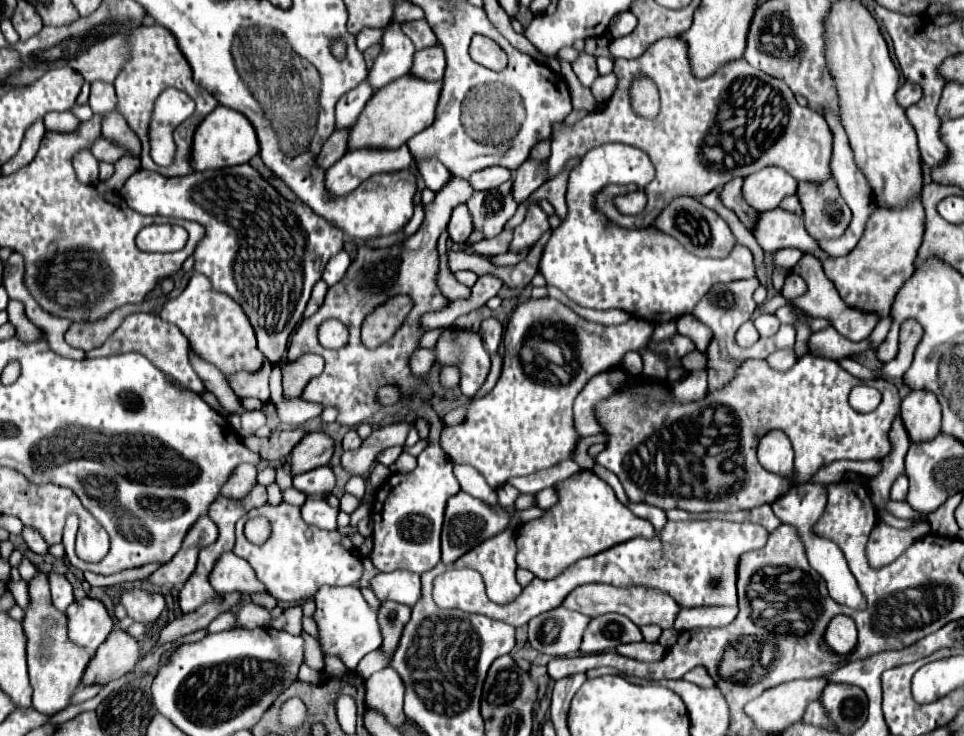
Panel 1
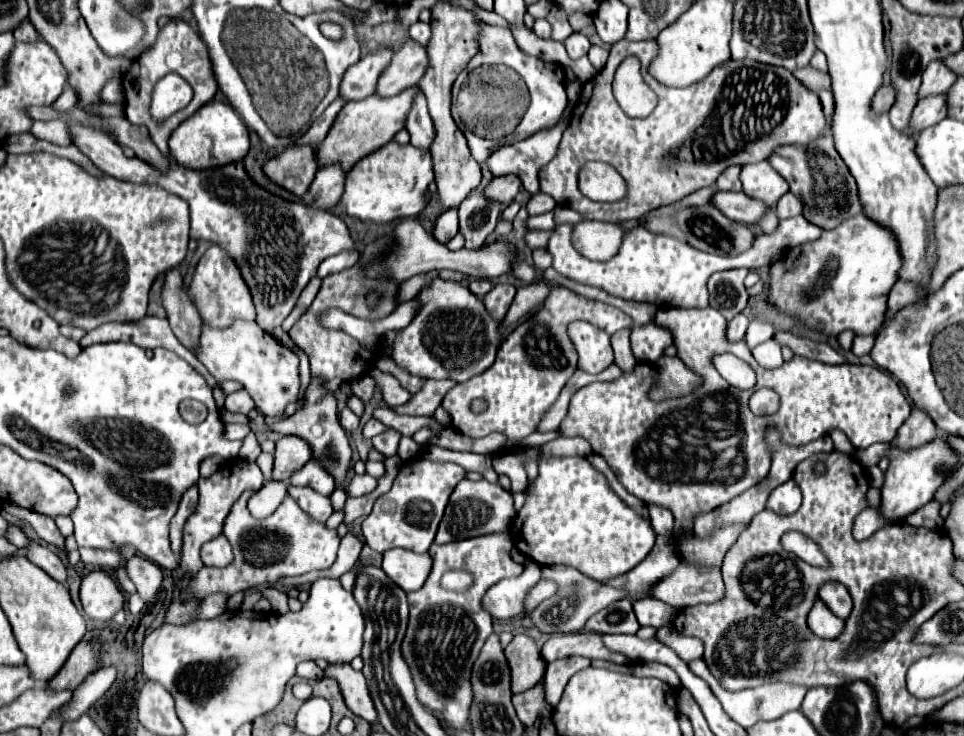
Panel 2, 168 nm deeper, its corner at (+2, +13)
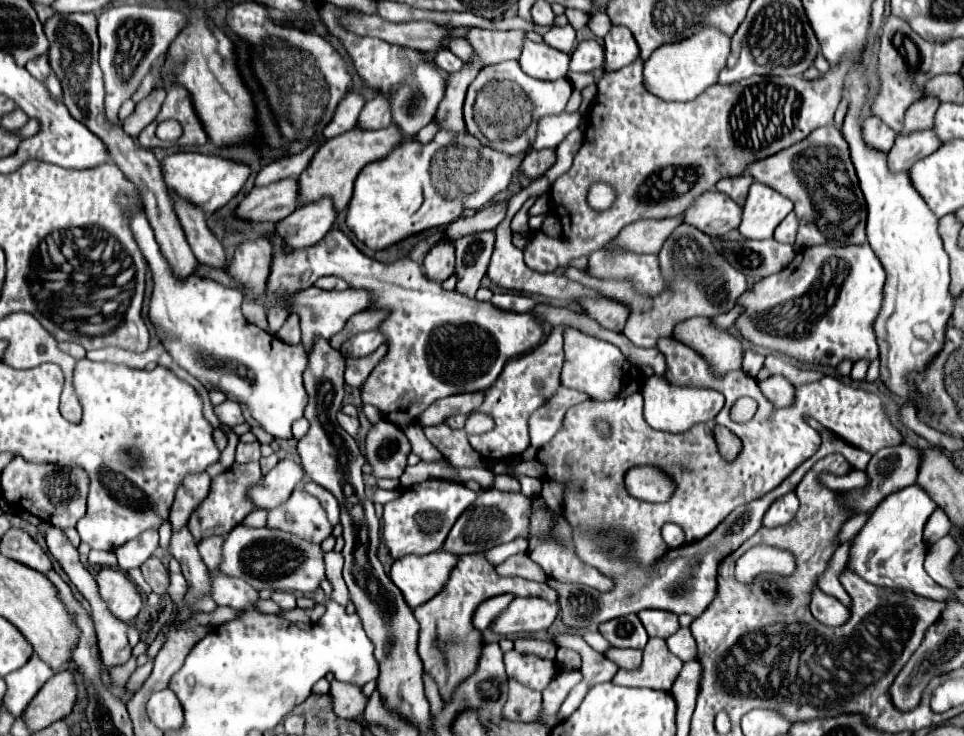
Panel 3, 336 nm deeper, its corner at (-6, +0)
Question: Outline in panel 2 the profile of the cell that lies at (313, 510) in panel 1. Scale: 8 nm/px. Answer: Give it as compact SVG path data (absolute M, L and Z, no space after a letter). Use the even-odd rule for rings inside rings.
M290 486L290 496L292 496L292 498L300 504L300 508L302 508L304 512L308 512L314 520L326 522L326 520L330 518L330 514L334 512L330 498L318 494L318 492L312 490L312 488L296 488L296 486Z

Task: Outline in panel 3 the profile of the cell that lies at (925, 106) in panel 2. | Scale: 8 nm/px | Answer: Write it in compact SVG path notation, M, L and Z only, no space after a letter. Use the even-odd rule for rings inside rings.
M934 129L910 133L910 135L898 135L894 147L888 153L888 167L892 173L910 171L910 167L934 153L940 147L940 139L936 137Z

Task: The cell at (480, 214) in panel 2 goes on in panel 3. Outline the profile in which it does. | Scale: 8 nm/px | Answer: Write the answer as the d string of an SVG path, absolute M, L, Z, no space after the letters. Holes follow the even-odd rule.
M494 231L476 233L472 237L462 237L454 243L456 247L456 291L474 297L480 287L482 277L486 275L492 245L494 245Z

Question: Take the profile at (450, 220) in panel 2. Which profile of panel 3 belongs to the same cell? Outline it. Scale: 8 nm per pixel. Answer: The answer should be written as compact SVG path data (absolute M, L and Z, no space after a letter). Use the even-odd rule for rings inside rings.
M438 241L424 259L424 273L430 281L446 281L454 273L454 245Z

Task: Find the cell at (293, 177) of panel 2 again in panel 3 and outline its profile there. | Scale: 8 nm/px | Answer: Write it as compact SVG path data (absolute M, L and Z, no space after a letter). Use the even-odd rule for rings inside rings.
M296 179L276 181L264 189L252 189L234 209L234 215L244 221L280 221L298 207Z

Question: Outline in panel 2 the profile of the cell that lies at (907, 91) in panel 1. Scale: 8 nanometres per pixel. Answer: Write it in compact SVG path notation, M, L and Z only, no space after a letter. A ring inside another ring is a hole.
M884 84L874 96L874 108L878 112L888 112L896 100L896 88L892 84Z

